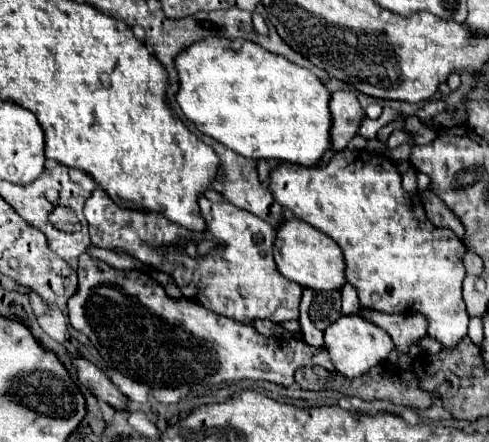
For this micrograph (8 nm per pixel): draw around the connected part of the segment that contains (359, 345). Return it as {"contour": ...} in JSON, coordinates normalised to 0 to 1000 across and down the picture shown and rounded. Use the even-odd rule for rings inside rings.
{"contour":[[[701,713],[681,735],[673,735],[665,744],[665,785],[689,839],[714,857],[734,853],[759,830],[783,821],[796,808],[796,799],[808,790],[800,758],[738,713]]]}

